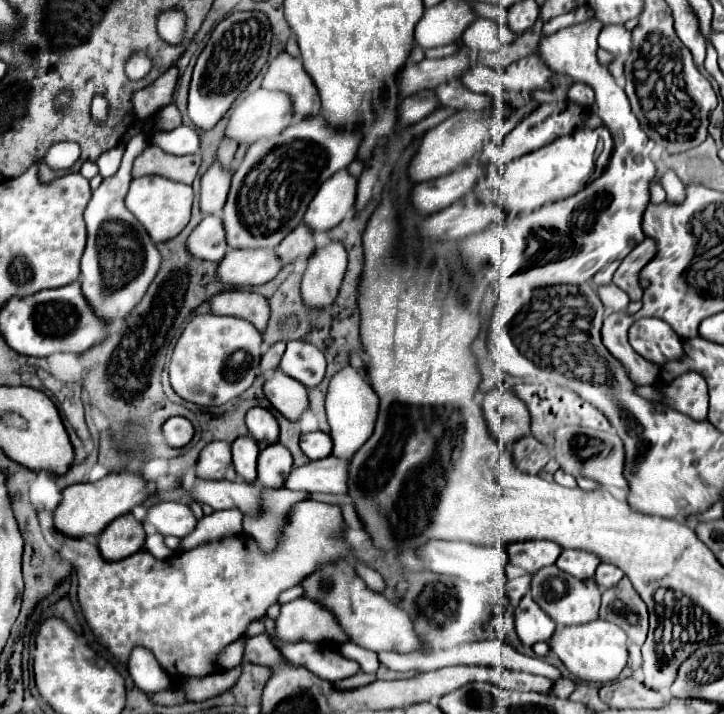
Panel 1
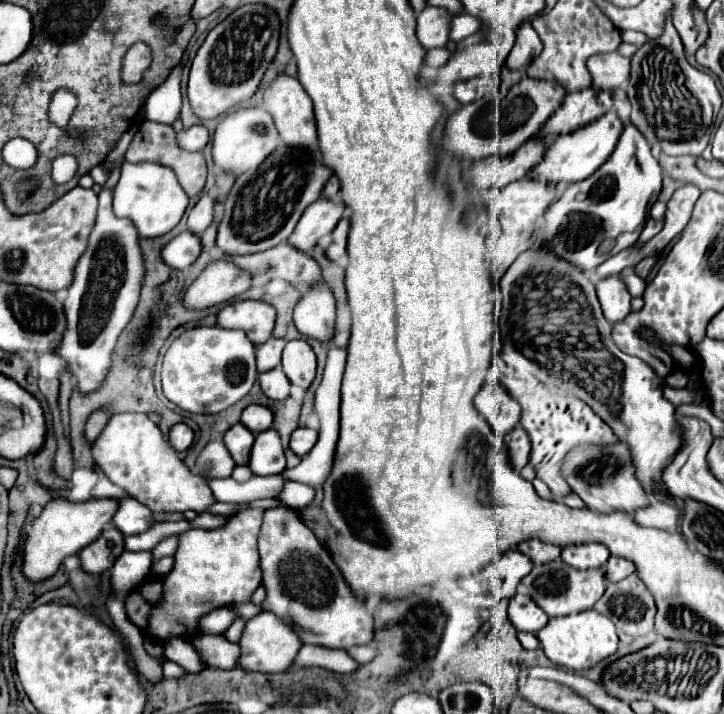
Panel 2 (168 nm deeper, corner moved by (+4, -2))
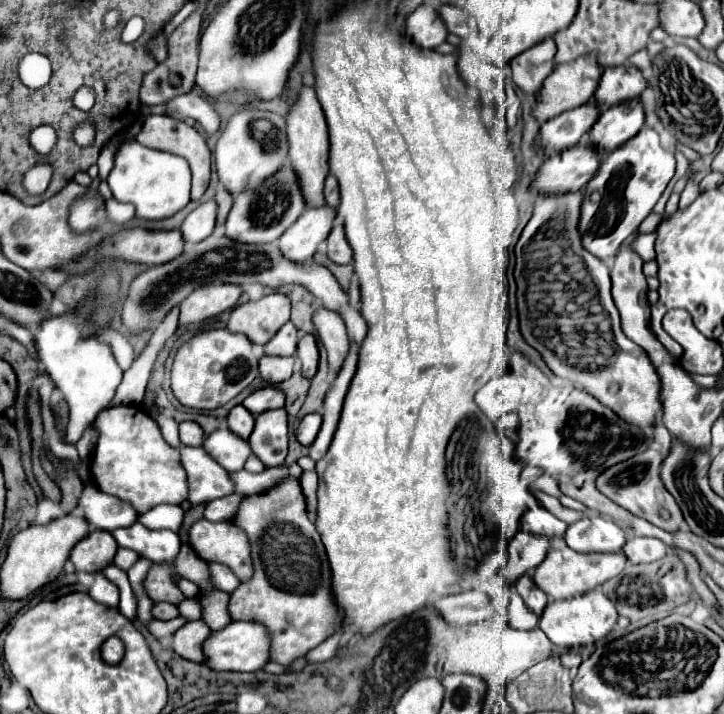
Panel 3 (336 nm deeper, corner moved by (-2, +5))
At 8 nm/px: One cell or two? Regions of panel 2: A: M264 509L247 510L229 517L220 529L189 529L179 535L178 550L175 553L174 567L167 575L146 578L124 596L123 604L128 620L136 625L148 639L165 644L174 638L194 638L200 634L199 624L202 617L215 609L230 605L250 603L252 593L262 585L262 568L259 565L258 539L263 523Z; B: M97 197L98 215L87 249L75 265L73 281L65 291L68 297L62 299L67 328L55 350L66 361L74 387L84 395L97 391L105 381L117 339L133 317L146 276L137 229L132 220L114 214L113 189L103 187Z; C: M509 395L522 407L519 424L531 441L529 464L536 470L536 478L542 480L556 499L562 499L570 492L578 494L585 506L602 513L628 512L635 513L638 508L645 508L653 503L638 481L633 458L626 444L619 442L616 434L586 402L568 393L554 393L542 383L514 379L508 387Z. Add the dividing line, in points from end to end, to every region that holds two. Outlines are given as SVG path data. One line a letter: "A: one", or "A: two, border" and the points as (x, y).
A: one
B: one
C: two, border (618, 442), (579, 443), (564, 456), (560, 463), (560, 475), (572, 491)

